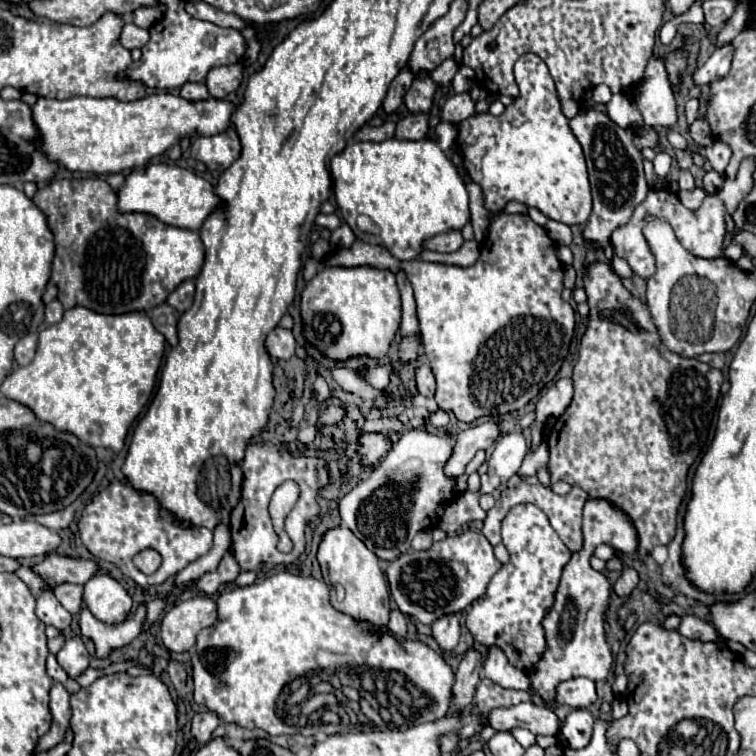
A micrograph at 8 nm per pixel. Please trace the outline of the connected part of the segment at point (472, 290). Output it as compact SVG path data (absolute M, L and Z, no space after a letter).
M498 213L496 217L492 217L492 225L490 225L490 235L488 239L482 243L482 253L480 253L480 259L472 265L472 267L456 267L456 265L442 265L442 263L428 263L428 261L422 261L422 259L412 259L412 261L398 261L396 257L390 255L390 251L380 243L380 245L368 245L364 241L354 241L350 247L344 247L344 249L336 249L330 253L326 265L332 265L332 267L374 267L374 269L386 269L386 271L404 271L408 281L412 283L412 289L414 289L414 299L416 299L416 315L418 315L418 321L420 321L420 335L422 335L422 347L424 347L424 359L430 363L430 369L436 377L436 403L442 411L448 411L448 413L454 413L454 417L462 423L472 423L474 419L480 419L480 417L500 417L500 415L506 415L506 413L512 413L512 411L518 411L522 407L526 407L542 389L546 383L550 383L556 373L560 371L560 365L564 361L564 357L568 355L568 345L572 341L572 335L574 335L574 309L562 301L560 293L564 289L562 285L562 279L564 279L564 273L562 273L562 263L558 261L556 257L556 243L548 237L548 233L538 227L530 217L524 217L524 215L504 215L504 213Z

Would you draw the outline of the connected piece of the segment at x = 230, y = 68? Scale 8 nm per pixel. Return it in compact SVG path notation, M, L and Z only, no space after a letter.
M226 65L226 67L216 67L208 73L206 77L206 87L214 99L226 99L228 93L236 91L242 79L242 65Z

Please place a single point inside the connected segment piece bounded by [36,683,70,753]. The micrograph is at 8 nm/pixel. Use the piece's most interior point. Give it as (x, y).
(59, 698)

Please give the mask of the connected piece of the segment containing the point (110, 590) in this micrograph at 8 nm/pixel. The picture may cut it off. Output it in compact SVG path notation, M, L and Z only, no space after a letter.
M106 573L94 575L84 585L84 603L98 621L108 625L126 621L132 611L132 599L126 589Z

